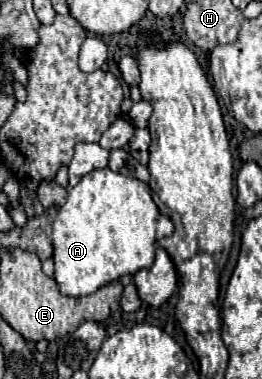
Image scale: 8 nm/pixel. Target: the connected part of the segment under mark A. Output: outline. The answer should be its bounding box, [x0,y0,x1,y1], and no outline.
[53,167,173,295]

